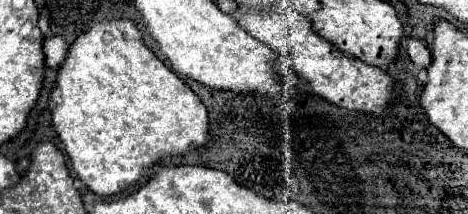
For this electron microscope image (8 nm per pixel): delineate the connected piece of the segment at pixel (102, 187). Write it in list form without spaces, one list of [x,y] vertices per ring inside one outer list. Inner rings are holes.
[[[130,20],[100,22],[94,28],[90,28],[88,32],[84,32],[80,38],[76,38],[76,42],[72,44],[72,48],[68,52],[68,58],[64,60],[64,64],[58,70],[58,86],[52,90],[50,100],[52,100],[50,102],[52,122],[54,122],[54,128],[56,128],[62,144],[64,144],[64,148],[66,148],[66,154],[68,154],[68,158],[72,162],[72,168],[78,174],[78,178],[82,182],[86,182],[86,186],[94,194],[98,194],[98,196],[114,196],[114,194],[124,192],[126,188],[134,186],[140,178],[144,178],[146,170],[152,168],[154,164],[158,164],[162,160],[168,160],[172,156],[182,156],[192,146],[204,146],[206,140],[208,140],[208,114],[206,114],[206,108],[204,108],[202,100],[190,90],[190,86],[186,86],[178,78],[178,74],[174,74],[170,68],[166,68],[166,64],[144,44],[142,34],[138,32],[138,28],[134,26],[134,22],[130,22]]]

